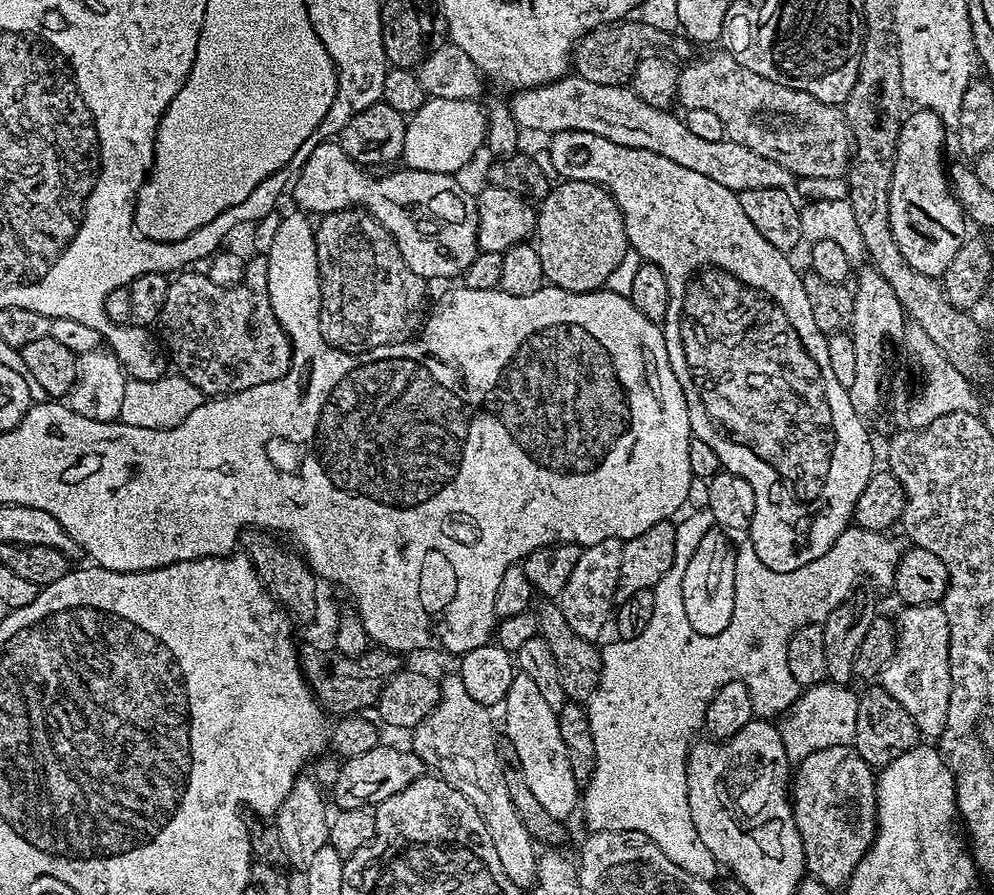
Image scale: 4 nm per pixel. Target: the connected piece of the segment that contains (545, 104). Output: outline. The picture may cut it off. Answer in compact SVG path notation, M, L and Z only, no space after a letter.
M569 74L537 88L521 88L513 96L516 97L510 100L512 116L524 130L529 128L532 132L545 134L586 130L602 138L610 138L610 142L615 144L662 154L662 158L670 158L678 162L678 166L686 166L686 170L706 174L706 178L714 178L718 186L726 186L737 194L763 188L788 190L794 184L793 174L786 170L786 166L778 166L778 162L770 162L770 158L762 158L762 154L754 154L754 150L727 138L716 142L698 138L687 129L679 115L671 116L671 111L647 105L628 86L602 86L598 82L586 82L586 78Z

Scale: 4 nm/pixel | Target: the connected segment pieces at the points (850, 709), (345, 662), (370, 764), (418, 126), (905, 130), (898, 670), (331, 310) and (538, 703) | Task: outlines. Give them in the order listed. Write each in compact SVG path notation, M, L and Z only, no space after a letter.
M831 682L814 684L805 687L800 695L792 701L792 705L788 707L787 712L783 713L778 724L782 746L786 746L789 761L799 762L818 750L830 750L830 746L849 746L855 741L858 714L862 709L860 707L860 696L857 693L852 693L852 690L851 687Z
M308 644L299 649L298 659L300 670L304 673L308 687L312 695L316 697L320 707L329 713L337 712L340 718L349 714L360 714L363 708L371 709L380 699L384 689L384 681L390 676L395 676L401 671L401 657L397 653L387 651L379 646L373 647L361 656L342 656L332 654L332 657L324 656L320 660L320 652L314 645Z
M377 743L362 754L347 757L340 765L338 778L330 785L331 803L333 805L336 803L337 809L366 806L367 804L375 806L386 798L406 790L410 782L425 775L426 765L422 758L418 758L416 752L407 747L404 748L391 748L388 744Z
M458 98L425 99L417 112L406 120L403 163L414 172L434 174L457 174L476 156L476 151L485 147L488 133L488 118L483 107L476 100Z
M930 109L909 111L900 125L890 186L890 230L894 230L894 242L898 242L898 250L914 270L936 279L951 266L970 229L952 191L946 164L944 168L944 132L942 118Z
M923 604L922 606L908 606L903 609L900 620L898 619L898 635L896 649L890 658L888 665L880 673L878 680L885 690L892 695L906 714L914 718L921 737L938 738L946 727L946 714L950 710L950 690L952 679L950 678L950 630L948 619L940 604Z
M359 208L329 212L319 220L314 231L320 275L320 329L325 342L343 352L357 353L413 339L426 316L424 299L430 284L406 266L396 239Z
M522 671L513 675L502 710L505 710L505 735L514 744L514 750L518 753L522 771L534 798L537 798L554 818L567 821L568 816L579 807L580 785L575 780L566 746L562 742L557 711L539 692L538 686L530 682L530 676Z

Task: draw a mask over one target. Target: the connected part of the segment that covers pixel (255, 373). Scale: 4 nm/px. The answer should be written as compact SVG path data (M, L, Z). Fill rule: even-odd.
M256 254L253 257L245 263L242 282L234 286L217 286L203 271L184 270L176 281L169 283L166 290L166 303L162 306L158 321L163 347L171 363L176 363L175 371L194 382L194 386L198 386L198 390L208 398L226 396L229 392L250 390L254 386L280 380L288 372L292 361L292 343L274 314L274 306L270 306L267 255Z

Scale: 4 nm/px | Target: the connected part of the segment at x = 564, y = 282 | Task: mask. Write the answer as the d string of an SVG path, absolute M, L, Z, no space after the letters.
M564 180L549 191L545 200L539 201L534 240L536 252L541 258L545 281L551 287L571 292L595 292L603 289L610 274L614 274L618 262L622 262L622 258L630 251L624 213L603 184L595 184L589 180Z

